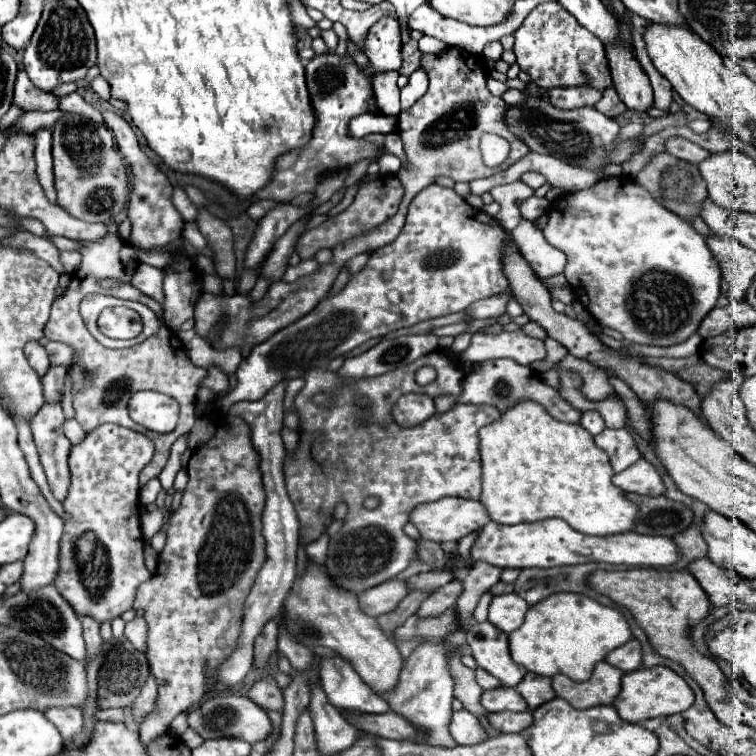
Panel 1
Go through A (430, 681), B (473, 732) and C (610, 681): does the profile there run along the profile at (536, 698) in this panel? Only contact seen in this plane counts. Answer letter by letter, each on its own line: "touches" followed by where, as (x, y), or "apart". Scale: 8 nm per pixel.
A: apart
B: apart
C: touches (552, 687)

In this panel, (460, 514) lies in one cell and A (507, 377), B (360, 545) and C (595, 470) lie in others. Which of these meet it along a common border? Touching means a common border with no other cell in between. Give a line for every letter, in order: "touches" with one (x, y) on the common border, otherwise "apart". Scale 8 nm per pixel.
A: apart
B: touches (437, 500)
C: touches (485, 508)

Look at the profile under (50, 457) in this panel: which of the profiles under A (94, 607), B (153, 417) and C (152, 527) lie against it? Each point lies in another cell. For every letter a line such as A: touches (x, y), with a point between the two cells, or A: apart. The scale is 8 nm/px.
A: touches (69, 473)
B: apart
C: apart

